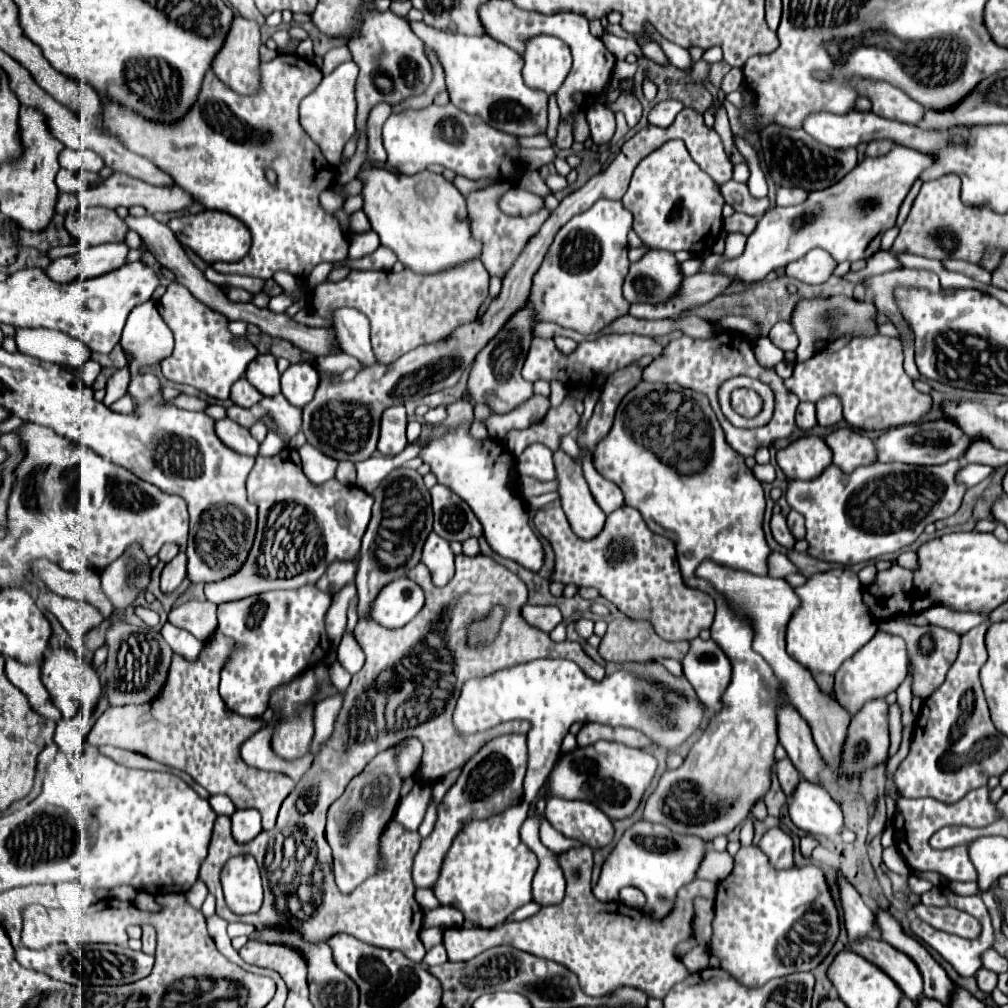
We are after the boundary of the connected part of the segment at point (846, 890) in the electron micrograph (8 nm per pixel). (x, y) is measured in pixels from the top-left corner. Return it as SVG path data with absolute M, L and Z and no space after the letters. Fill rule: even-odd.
M840 872L836 874L836 884L838 884L838 894L840 894L840 902L842 902L848 938L850 940L866 938L876 928L874 912L868 908L868 904L860 898L856 888Z

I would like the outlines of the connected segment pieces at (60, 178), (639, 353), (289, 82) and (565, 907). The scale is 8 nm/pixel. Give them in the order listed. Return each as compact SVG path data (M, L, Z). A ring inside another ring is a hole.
M60 170L56 176L56 186L62 192L74 192L74 174L70 170Z
M608 334L608 336L600 336L592 342L582 342L578 344L576 352L572 352L570 356L562 354L556 346L554 340L544 340L544 338L534 338L530 352L526 356L522 374L528 382L536 382L536 380L554 380L554 378L562 378L568 376L570 384L574 386L588 386L592 384L596 374L612 374L628 364L632 364L634 360L642 358L642 356L652 356L654 360L660 358L664 354L664 348L658 346L652 338L648 336L638 336L638 334Z
M280 54L280 56L276 56L274 60L260 64L260 90L258 90L256 94L252 94L252 96L240 96L240 94L232 92L232 88L228 88L226 84L222 84L222 82L216 78L216 74L214 74L212 70L206 72L196 102L190 106L190 110L186 112L186 116L182 116L180 120L174 120L172 124L164 124L164 122L156 122L156 120L144 118L144 116L136 114L136 112L132 112L130 108L124 108L122 104L112 102L112 100L106 98L106 96L100 96L100 102L102 102L102 122L104 122L102 126L104 126L112 136L120 138L120 142L122 142L130 152L140 154L140 156L146 156L154 166L158 166L162 172L170 174L170 178L172 178L178 186L182 186L186 192L190 192L190 194L192 194L196 200L200 200L206 208L214 208L214 210L228 212L228 214L236 216L238 220L242 220L242 222L250 228L250 232L252 232L252 248L250 248L250 252L248 252L240 262L217 262L213 264L212 268L214 268L216 272L222 272L222 274L246 274L246 276L254 276L254 278L266 280L266 278L272 278L274 272L284 270L284 272L290 272L292 276L302 278L302 276L308 276L310 270L312 270L316 264L320 264L320 262L326 262L326 260L344 260L344 258L348 256L348 240L346 240L346 236L342 234L338 220L336 220L332 214L324 212L324 208L322 208L320 202L318 202L318 194L320 194L324 188L330 188L330 186L332 186L332 182L334 182L334 170L328 166L328 162L324 160L324 156L318 152L318 146L308 138L308 134L304 132L304 128L302 128L300 122L298 122L298 104L300 104L300 100L306 98L306 96L320 84L320 80L322 80L322 72L316 70L310 62L306 62L306 60L302 60L302 58L294 56L294 54ZM266 168L272 168L272 170L278 174L278 184L276 184L276 188L272 188L272 186L266 182L266 178L264 178L264 170L266 170Z
M580 846L558 854L557 861L566 879L564 900L556 906L540 908L538 914L526 920L496 926L492 930L460 928L460 962L466 962L492 946L510 944L534 956L564 964L568 970L576 972L576 976L580 978L580 986L590 996L604 996L620 984L630 984L646 990L648 996L664 998L674 984L690 974L686 966L674 956L674 948L678 942L686 940L692 934L692 900L696 896L714 898L714 882L692 880L678 890L674 908L668 916L660 920L650 920L640 910L632 910L620 902L600 902L594 898L590 886L590 846Z

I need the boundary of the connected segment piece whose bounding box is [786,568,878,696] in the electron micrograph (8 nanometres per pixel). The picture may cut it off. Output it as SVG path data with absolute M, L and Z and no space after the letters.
M828 570L828 572L818 572L806 578L806 584L796 586L794 588L796 596L800 598L800 606L794 610L788 628L786 628L786 650L788 654L804 664L814 680L818 682L818 686L824 692L830 692L832 696L832 686L834 686L834 672L840 668L840 664L844 660L848 660L850 656L854 656L878 630L878 622L872 620L872 616L868 614L864 602L862 602L862 594L860 594L860 580L852 570Z

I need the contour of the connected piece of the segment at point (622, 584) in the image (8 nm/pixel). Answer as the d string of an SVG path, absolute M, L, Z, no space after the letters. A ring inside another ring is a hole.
M622 506L622 508L614 510L612 514L608 514L602 532L590 540L582 540L572 532L562 508L538 510L532 520L534 520L536 530L550 542L550 546L554 550L554 572L550 578L552 582L576 584L578 588L592 586L592 588L600 590L600 594L606 600L610 600L624 616L634 618L634 620L648 620L652 624L654 632L662 640L670 640L670 642L692 640L702 630L712 626L714 614L716 614L714 598L702 590L694 590L694 588L688 588L684 584L680 568L676 564L674 544L670 540L664 540L664 538L658 538L662 542L656 542L654 532L650 532L650 528L644 524L638 510L634 510L630 506Z

